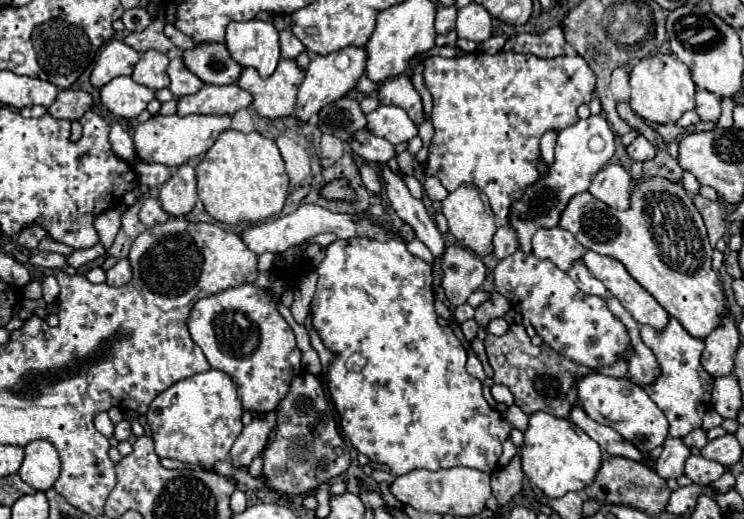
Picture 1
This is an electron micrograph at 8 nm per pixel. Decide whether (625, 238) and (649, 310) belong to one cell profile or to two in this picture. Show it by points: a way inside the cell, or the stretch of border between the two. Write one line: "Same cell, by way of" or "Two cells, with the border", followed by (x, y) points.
Two cells, with the border (602, 254), (622, 262), (623, 266), (627, 268), (627, 272), (659, 302), (669, 313), (670, 317)

